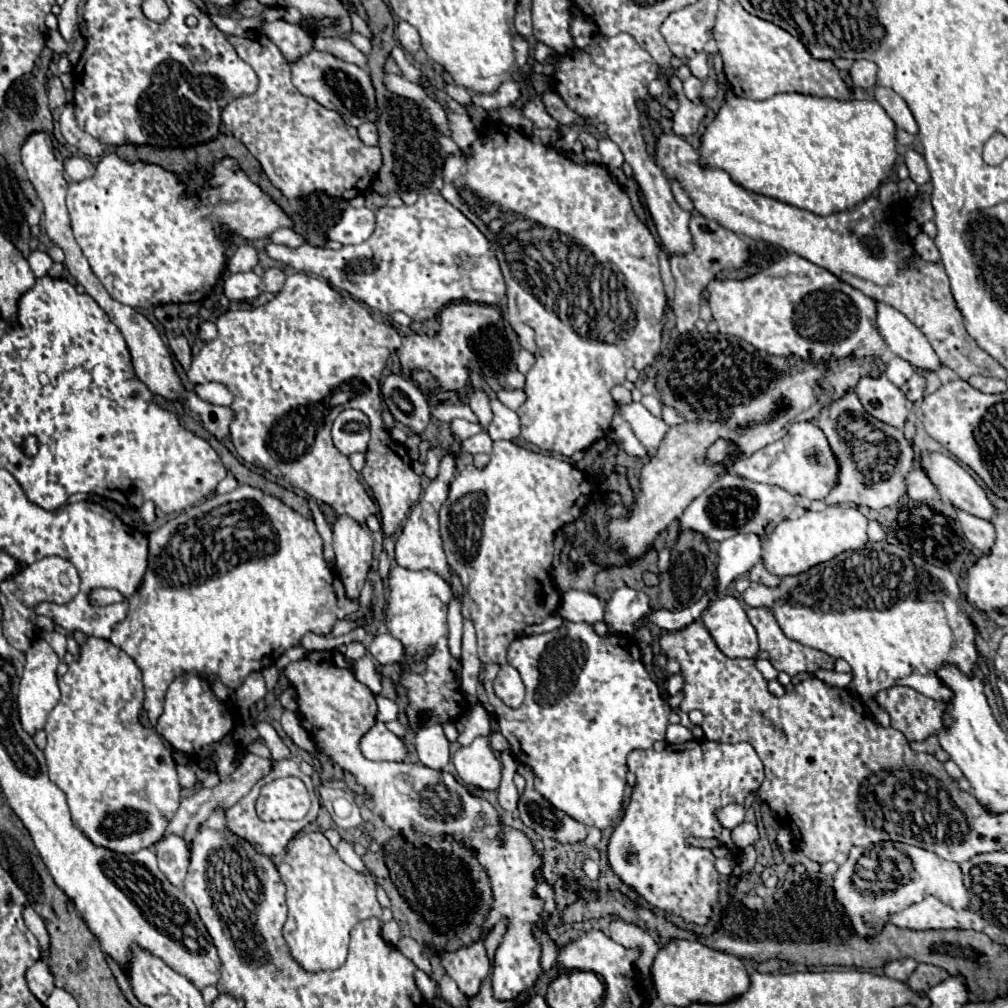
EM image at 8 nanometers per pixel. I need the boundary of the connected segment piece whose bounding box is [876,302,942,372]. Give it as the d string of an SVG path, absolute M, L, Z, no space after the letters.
M876 302L876 306L878 306L876 318L878 330L884 336L888 348L896 356L910 362L914 368L926 372L936 372L942 368L928 338L904 314L882 302Z

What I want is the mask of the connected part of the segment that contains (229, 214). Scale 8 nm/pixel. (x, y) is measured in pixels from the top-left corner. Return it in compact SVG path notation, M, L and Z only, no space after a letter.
M104 154L100 158L100 162L96 164L96 172L92 178L88 180L82 180L82 182L76 182L76 184L70 184L68 186L68 212L70 212L70 218L72 218L72 230L74 230L74 236L76 236L76 242L78 246L82 248L84 256L88 258L90 262L90 268L92 272L98 276L98 280L104 284L104 288L108 290L108 294L126 304L126 306L132 306L132 308L156 308L156 306L162 306L162 304L186 304L186 302L200 302L204 300L212 288L216 286L218 278L222 276L224 268L226 268L226 242L220 240L220 236L224 232L230 234L230 238L242 238L242 240L264 240L264 238L270 238L272 232L276 232L278 228L294 228L294 222L292 218L256 184L252 182L246 172L240 168L240 164L230 158L230 156L224 156L220 158L212 170L210 170L210 176L204 180L204 184L200 186L198 192L192 192L192 188L188 186L190 182L190 176L180 176L176 172L170 172L170 170L164 170L162 166L158 164L148 164L148 162L126 162L122 160L120 156L116 154Z

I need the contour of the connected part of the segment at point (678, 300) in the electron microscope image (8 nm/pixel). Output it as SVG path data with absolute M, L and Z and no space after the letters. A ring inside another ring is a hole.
M694 214L690 222L690 230L694 236L694 252L686 254L684 258L672 256L670 258L670 268L672 276L676 280L676 296L674 296L674 314L676 314L676 328L686 334L694 328L694 322L698 320L698 310L700 310L700 300L706 284L724 268L742 268L744 262L748 260L748 244L738 238L734 232L722 228L720 224Z

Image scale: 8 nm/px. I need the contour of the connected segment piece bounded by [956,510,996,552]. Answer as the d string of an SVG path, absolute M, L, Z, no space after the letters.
M956 510L958 514L958 522L964 530L964 536L980 550L980 552L988 552L992 548L992 542L996 538L994 534L994 526L982 518L976 518L968 512L962 512L962 510Z

